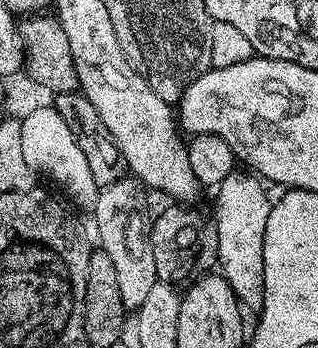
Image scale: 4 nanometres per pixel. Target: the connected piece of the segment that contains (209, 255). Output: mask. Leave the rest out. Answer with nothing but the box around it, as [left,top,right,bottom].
[150,208,218,286]

